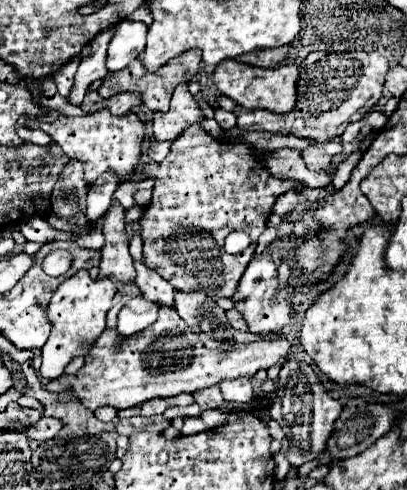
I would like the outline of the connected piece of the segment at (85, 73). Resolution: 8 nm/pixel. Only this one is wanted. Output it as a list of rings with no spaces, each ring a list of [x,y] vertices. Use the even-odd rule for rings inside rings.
[[[105,30],[103,34],[99,34],[99,38],[91,40],[91,52],[89,56],[85,56],[77,68],[75,74],[75,84],[67,96],[67,102],[73,106],[81,106],[89,86],[95,80],[101,80],[107,76],[107,68],[105,68],[105,60],[107,60],[107,42],[111,42],[111,34],[113,30]]]

